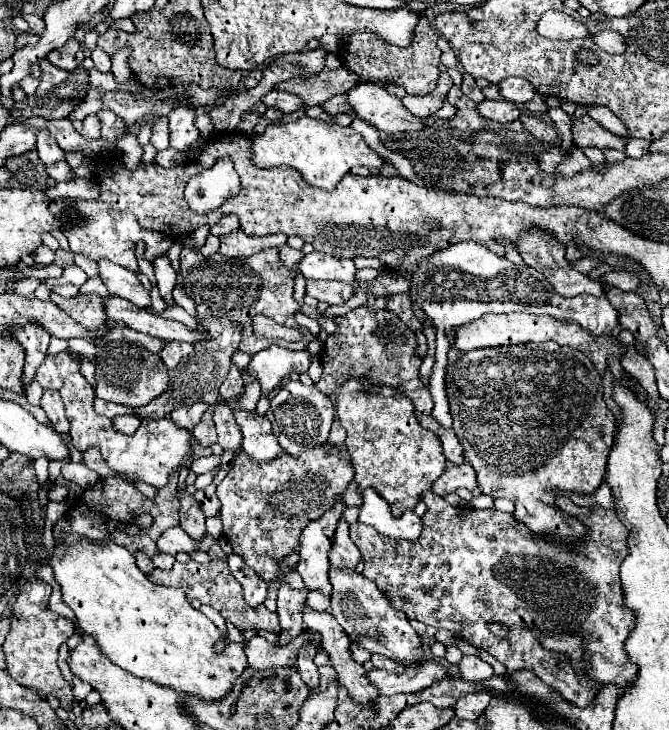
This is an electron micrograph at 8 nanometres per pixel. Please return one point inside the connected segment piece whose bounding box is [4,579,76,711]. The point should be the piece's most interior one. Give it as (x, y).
(32, 645)

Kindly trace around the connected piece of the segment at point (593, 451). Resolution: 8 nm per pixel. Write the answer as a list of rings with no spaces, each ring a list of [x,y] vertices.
[[[528,343],[528,345],[514,345],[514,347],[494,347],[494,349],[478,349],[478,351],[470,351],[464,353],[462,359],[454,365],[448,367],[448,375],[446,375],[446,385],[448,385],[448,401],[450,401],[450,413],[454,417],[454,433],[458,435],[466,459],[468,463],[474,467],[476,475],[478,475],[478,487],[492,495],[492,497],[504,497],[514,501],[516,511],[514,517],[516,521],[524,523],[526,527],[532,529],[532,533],[536,535],[546,535],[546,537],[556,537],[562,541],[578,541],[584,533],[586,527],[574,519],[568,513],[562,513],[560,509],[556,509],[552,505],[552,489],[566,489],[566,491],[574,491],[574,493],[594,493],[598,489],[598,485],[604,481],[606,475],[606,459],[608,453],[614,445],[614,431],[616,431],[616,419],[612,415],[612,411],[608,409],[608,405],[604,403],[604,387],[602,387],[602,375],[596,371],[596,367],[590,363],[590,359],[586,359],[586,355],[582,355],[580,351],[574,351],[570,347],[560,347],[558,343]]]

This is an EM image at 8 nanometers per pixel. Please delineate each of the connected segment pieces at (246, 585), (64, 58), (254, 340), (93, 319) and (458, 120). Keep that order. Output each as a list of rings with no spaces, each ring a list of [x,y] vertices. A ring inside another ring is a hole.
[[[236,553],[228,555],[228,567],[230,567],[230,573],[236,577],[236,581],[242,585],[246,603],[250,607],[258,607],[260,603],[264,603],[268,585],[256,575],[256,571],[250,569],[246,565],[246,561],[240,555],[236,555]]]
[[[68,39],[62,47],[50,51],[50,53],[46,55],[46,59],[48,59],[52,65],[60,67],[60,69],[74,71],[74,69],[78,67],[78,63],[76,63],[76,59],[74,59],[74,55],[78,53],[78,49],[80,49],[80,43],[78,43],[76,39]]]
[[[268,247],[256,255],[240,257],[240,259],[226,259],[220,253],[204,257],[200,251],[182,249],[180,255],[180,273],[184,277],[186,295],[190,295],[196,303],[206,303],[214,315],[224,315],[230,321],[238,321],[242,329],[242,343],[240,351],[254,355],[268,345],[282,345],[286,349],[306,349],[306,345],[316,339],[307,329],[296,323],[296,313],[300,313],[300,305],[294,299],[294,275],[292,271],[280,261],[278,247]],[[266,315],[274,319],[278,325],[294,327],[302,333],[300,341],[282,341],[282,339],[260,339],[252,331],[252,317]]]
[[[52,293],[50,299],[62,311],[66,311],[76,323],[80,323],[82,327],[86,327],[90,331],[94,331],[106,323],[102,295],[76,295],[72,299],[66,299],[66,297]]]
[[[452,87],[448,97],[446,97],[448,103],[456,105],[458,107],[458,113],[454,119],[450,119],[450,125],[458,131],[468,131],[468,133],[474,133],[474,131],[480,131],[480,129],[490,129],[490,131],[498,131],[498,129],[508,129],[508,131],[522,131],[522,121],[514,121],[510,125],[500,125],[500,123],[490,123],[488,119],[480,117],[478,115],[478,109],[476,109],[476,103],[466,97],[460,87]]]

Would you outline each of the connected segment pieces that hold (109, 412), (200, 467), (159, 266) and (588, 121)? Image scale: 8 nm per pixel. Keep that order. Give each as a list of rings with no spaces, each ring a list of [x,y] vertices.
[[[96,399],[94,401],[94,409],[98,415],[104,415],[104,417],[116,417],[116,415],[134,415],[136,409],[132,407],[126,407],[126,405],[114,405],[114,403],[106,403],[102,399]]]
[[[202,457],[202,459],[196,459],[196,461],[194,461],[192,471],[194,471],[196,475],[202,475],[202,473],[212,471],[212,469],[218,467],[218,465],[220,465],[220,457]]]
[[[162,255],[160,259],[154,261],[154,274],[156,285],[164,303],[166,303],[166,307],[172,307],[174,299],[172,299],[170,293],[172,293],[172,289],[176,286],[177,274],[172,268],[169,259],[166,259],[166,255]]]
[[[590,115],[570,117],[572,119],[572,139],[576,147],[598,147],[598,149],[618,149],[624,151],[626,139],[618,139],[614,133],[606,131]]]

